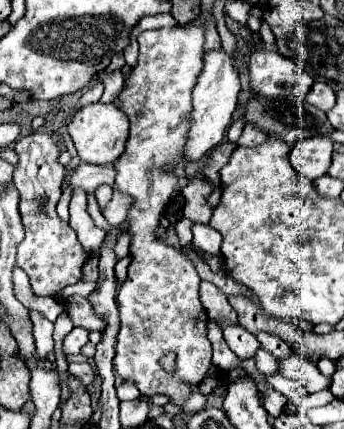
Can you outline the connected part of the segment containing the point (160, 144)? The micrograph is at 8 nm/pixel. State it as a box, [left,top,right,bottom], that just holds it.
[115,24,211,406]

